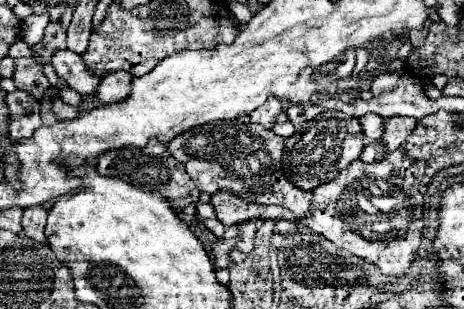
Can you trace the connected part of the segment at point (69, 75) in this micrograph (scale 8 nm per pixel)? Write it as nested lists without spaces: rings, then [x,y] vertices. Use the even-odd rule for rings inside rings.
[[[56,51],[56,55],[52,57],[52,67],[56,69],[58,77],[66,81],[68,87],[72,87],[74,91],[78,91],[80,95],[94,95],[98,85],[100,85],[100,77],[92,75],[82,57],[78,53],[72,51]]]

